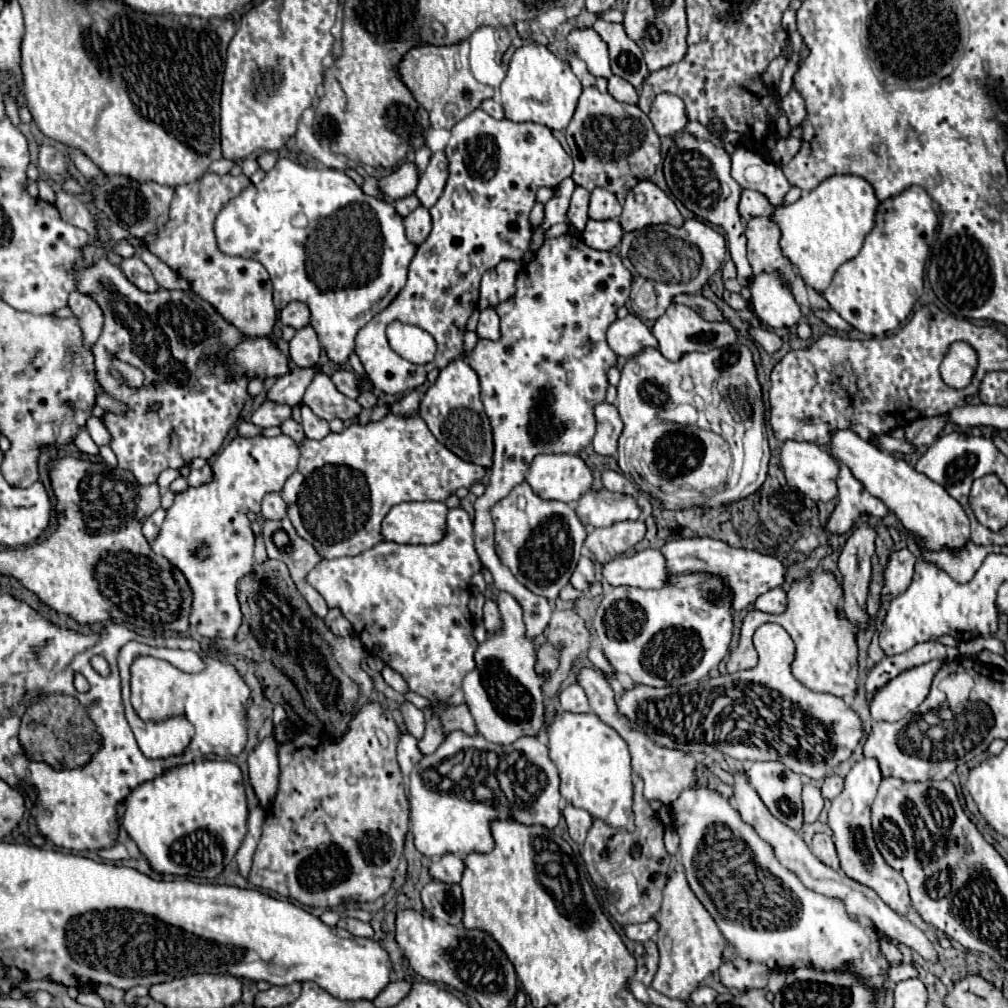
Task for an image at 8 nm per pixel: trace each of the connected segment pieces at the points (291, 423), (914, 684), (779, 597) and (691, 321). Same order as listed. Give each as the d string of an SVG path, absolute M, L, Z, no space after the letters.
M292 417L282 423L282 431L284 431L288 437L292 437L296 443L300 443L300 441L304 439L304 429L302 429L302 425L300 425L298 421L294 421Z
M930 661L924 663L922 667L912 667L910 671L902 671L902 675L890 679L890 683L886 683L886 687L882 687L882 691L876 691L874 697L868 701L870 705L870 715L874 721L898 721L902 717L906 717L910 711L916 711L918 705L926 699L928 691L930 691L930 683L936 675L936 671L940 669L940 661Z
M782 587L766 591L764 595L756 599L754 609L764 611L764 613L782 613L786 609L786 593L782 591Z
M672 303L664 311L664 315L656 319L652 333L660 343L660 353L670 361L678 361L678 359L682 359L682 355L692 353L692 351L710 351L710 349L716 349L716 347L726 347L728 343L736 341L736 331L732 329L730 323L704 321L690 307L678 305L678 303Z

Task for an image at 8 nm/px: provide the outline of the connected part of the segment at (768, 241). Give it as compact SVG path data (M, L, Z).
M754 217L748 221L746 237L748 261L754 269L754 275L764 271L780 271L788 283L798 277L796 267L780 251L780 231L776 223L772 223L768 217Z

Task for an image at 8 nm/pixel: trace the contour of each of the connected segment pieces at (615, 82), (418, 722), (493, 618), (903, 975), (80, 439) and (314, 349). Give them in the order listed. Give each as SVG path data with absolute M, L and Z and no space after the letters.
M612 75L612 77L608 79L608 93L610 93L616 101L620 101L620 103L632 103L632 105L638 103L638 93L636 93L636 89L634 89L626 79L622 79L622 77L618 77L618 75Z
M404 701L404 703L400 705L400 711L402 711L402 717L404 717L404 723L406 723L408 733L414 735L416 739L420 739L422 733L424 733L424 725L426 725L426 715L424 715L424 711L416 709L416 707L414 707L412 703L408 703L408 701Z
M486 599L486 603L484 603L484 625L486 625L488 633L498 631L500 625L502 625L500 613L498 613L498 605L492 599Z
M900 963L896 967L890 967L890 981L892 983L898 983L898 981L904 981L904 979L914 979L918 977L918 971L914 967L914 963Z
M86 426L80 428L76 439L74 439L74 444L83 453L99 455L99 447L91 439Z
M310 325L298 329L294 339L290 341L290 357L298 367L310 367L312 363L318 363L320 341Z

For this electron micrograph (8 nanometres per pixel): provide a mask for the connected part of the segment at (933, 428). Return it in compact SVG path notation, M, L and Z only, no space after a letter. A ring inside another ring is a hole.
M920 417L914 419L910 425L904 427L904 439L916 449L916 451L924 451L928 449L934 439L938 437L940 429L946 425L946 417Z

